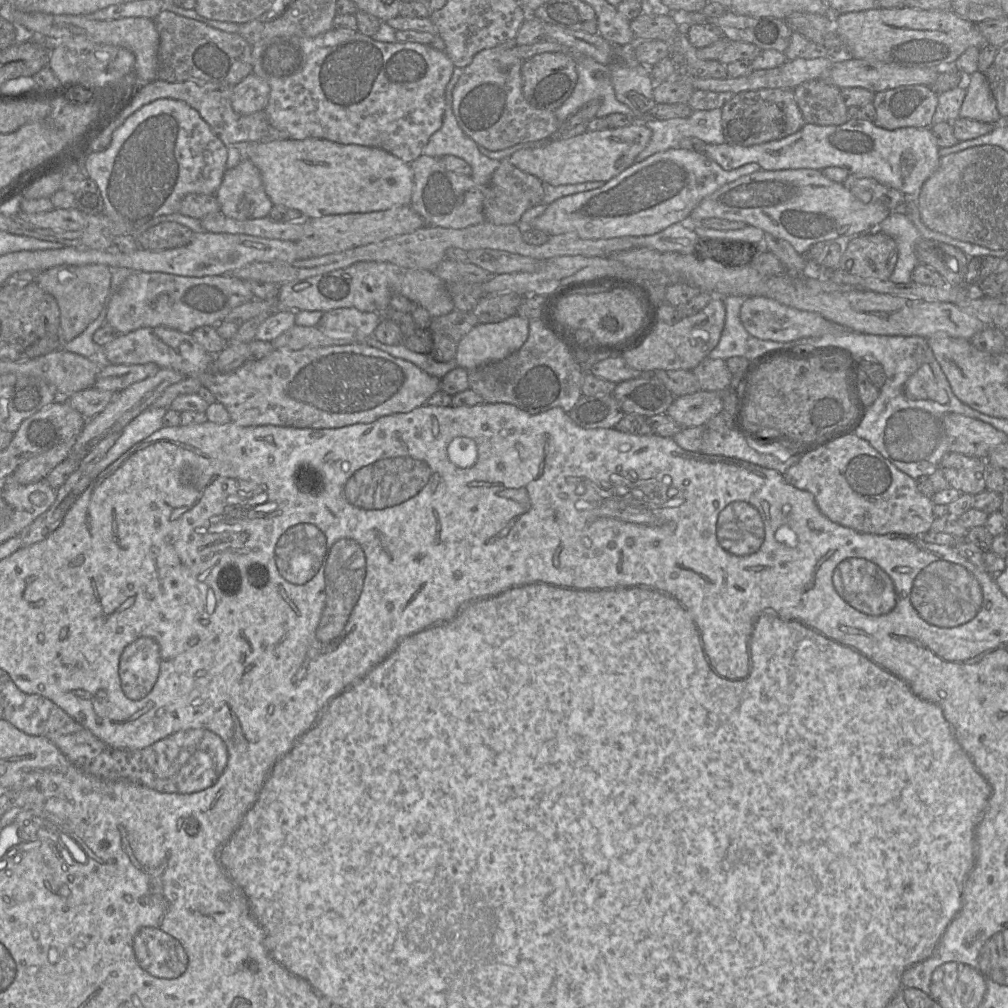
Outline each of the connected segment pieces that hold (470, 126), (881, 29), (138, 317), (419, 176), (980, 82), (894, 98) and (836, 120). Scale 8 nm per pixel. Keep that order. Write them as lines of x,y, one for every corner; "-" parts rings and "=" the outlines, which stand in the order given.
513,40
477,53
463,69
452,92
452,108
459,126
490,151
523,142
548,141
560,128
554,111
534,108
524,98
521,76
524,61
516,55
516,46
=
904,6
835,14
835,28
845,45
846,56
903,68
952,68
969,47
981,49
988,44
976,23
949,10
=
134,272
109,297
106,323
121,334
146,327
166,327
183,333
191,333
203,326
216,327
234,308
253,299
254,295
245,282
229,274
187,277
162,272
=
424,154
412,161
410,167
414,174
414,191
410,206
421,215
427,226
462,229
485,221
483,213
484,194
480,186
470,176
449,171
438,158
=
976,71
970,75
959,117
984,123
1000,123
1001,115
985,73
=
906,85
877,92
873,104
876,126
894,130
902,127
931,127
938,94
926,85
=
814,79
798,85
793,91
806,123
841,125
849,120
841,89
831,82

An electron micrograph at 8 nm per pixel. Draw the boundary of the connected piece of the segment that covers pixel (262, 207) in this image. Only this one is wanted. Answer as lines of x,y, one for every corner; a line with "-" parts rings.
248,158
225,171
215,197
220,211
236,220
267,217
274,205
265,191
259,169

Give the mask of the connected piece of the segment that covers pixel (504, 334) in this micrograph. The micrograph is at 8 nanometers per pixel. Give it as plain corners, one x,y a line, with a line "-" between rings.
516,314
501,322
476,325
458,342
457,365
469,371
505,359
527,341
529,322

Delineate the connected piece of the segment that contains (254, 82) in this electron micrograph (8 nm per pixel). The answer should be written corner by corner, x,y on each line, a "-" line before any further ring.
251,73
232,88
231,103
234,111
249,115
264,110
269,99
270,86
261,77

